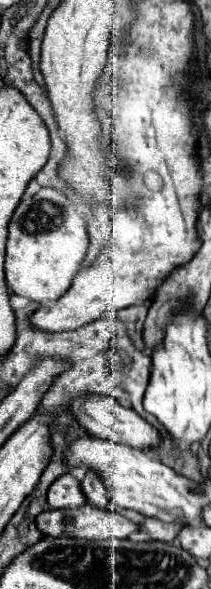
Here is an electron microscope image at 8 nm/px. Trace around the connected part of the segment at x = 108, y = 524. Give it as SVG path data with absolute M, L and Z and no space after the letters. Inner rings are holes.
M83 504L79 508L65 508L65 510L45 510L37 516L37 528L47 536L69 536L69 538L87 538L87 540L105 540L105 538L127 538L129 534L139 530L139 524L131 522L129 518L107 510L97 508L91 504Z

